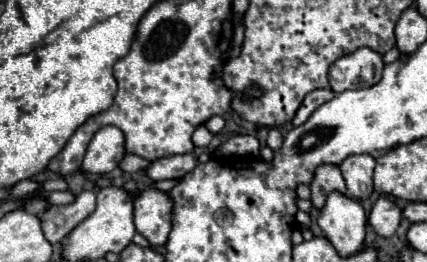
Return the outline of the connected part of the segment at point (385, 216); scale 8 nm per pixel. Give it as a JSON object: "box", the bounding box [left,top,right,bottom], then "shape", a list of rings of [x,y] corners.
{"box":[368,198,402,238],"shape":[[[378,198],[378,202],[372,206],[368,222],[378,236],[390,238],[396,232],[400,218],[402,218],[400,208],[390,198]]]}

